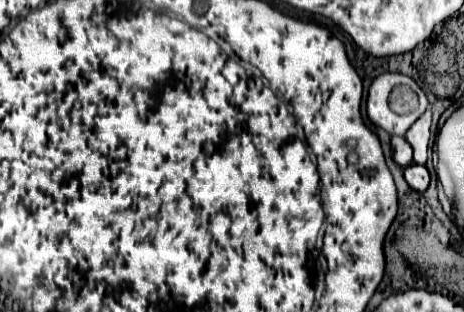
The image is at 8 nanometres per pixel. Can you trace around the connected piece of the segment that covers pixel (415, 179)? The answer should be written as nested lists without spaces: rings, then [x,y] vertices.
[[[411,163],[409,167],[405,167],[405,181],[419,193],[423,193],[429,185],[429,171],[425,165],[415,165]]]

